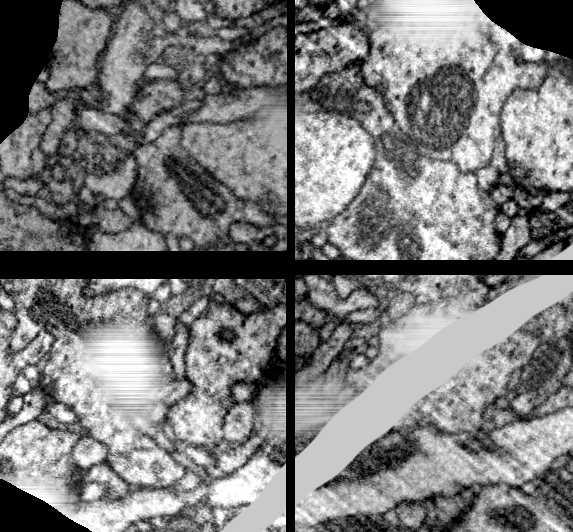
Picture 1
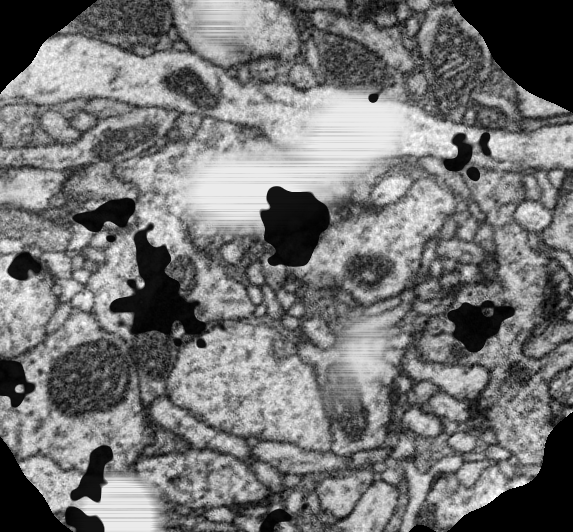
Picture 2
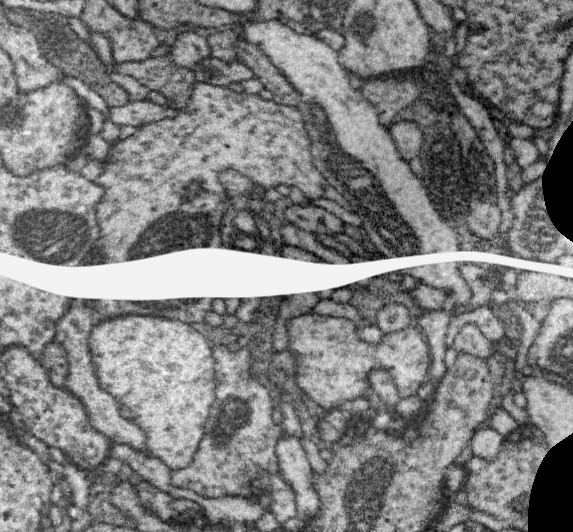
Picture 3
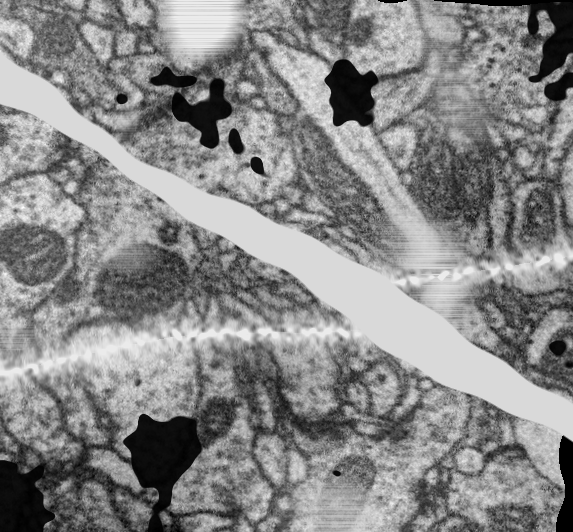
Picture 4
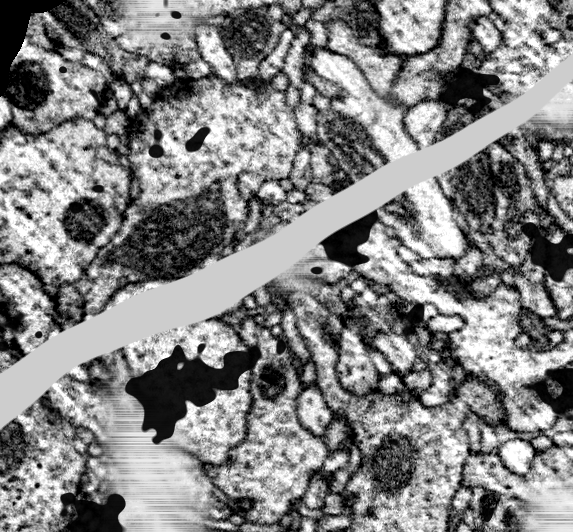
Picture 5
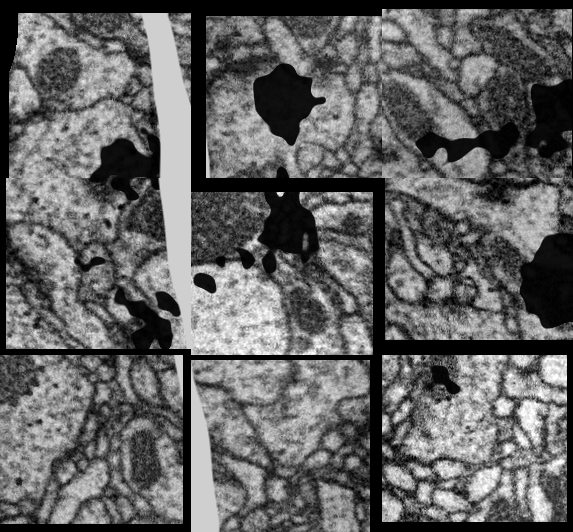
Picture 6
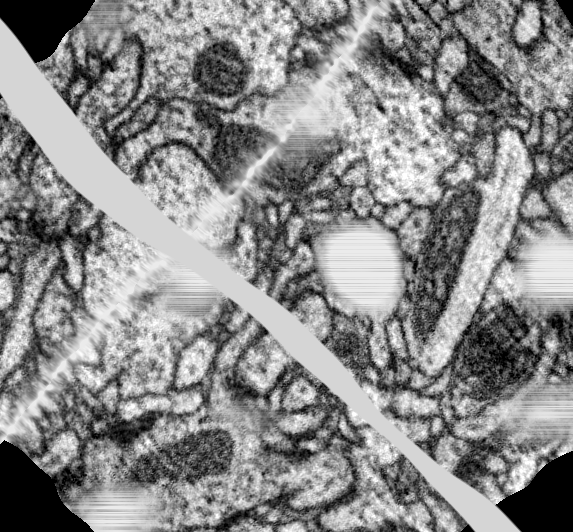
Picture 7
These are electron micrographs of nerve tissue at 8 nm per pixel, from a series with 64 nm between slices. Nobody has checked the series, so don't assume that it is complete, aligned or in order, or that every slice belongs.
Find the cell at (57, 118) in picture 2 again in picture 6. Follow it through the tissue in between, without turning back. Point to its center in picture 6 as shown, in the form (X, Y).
(285, 45)

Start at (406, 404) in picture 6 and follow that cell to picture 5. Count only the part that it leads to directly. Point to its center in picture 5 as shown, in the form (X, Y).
(331, 522)

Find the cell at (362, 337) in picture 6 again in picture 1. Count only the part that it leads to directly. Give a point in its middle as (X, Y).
(145, 245)

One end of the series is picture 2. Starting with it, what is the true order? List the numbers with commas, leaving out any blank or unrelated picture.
2, 1, 3, 4, 7, 5, 6

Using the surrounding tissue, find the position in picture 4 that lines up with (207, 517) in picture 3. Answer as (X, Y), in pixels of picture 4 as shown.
(181, 531)

